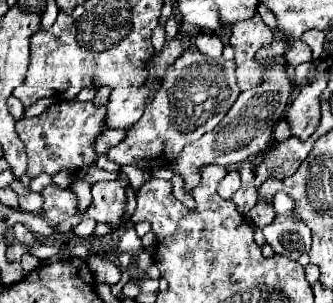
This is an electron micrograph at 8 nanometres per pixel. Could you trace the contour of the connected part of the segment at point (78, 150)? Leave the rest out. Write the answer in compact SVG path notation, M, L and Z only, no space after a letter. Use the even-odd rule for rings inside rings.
M60 100L54 102L40 116L18 120L16 134L26 144L26 152L28 152L26 176L36 178L42 172L54 176L62 168L78 170L82 168L82 164L96 162L94 138L102 130L104 130L104 108L94 108L92 102L78 102L78 100Z

